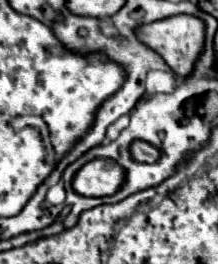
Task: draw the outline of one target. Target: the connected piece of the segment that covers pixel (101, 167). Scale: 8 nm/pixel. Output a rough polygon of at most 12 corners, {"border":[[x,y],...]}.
{"border":[[91,160],[73,176],[79,196],[109,196],[125,182],[115,160]]}

